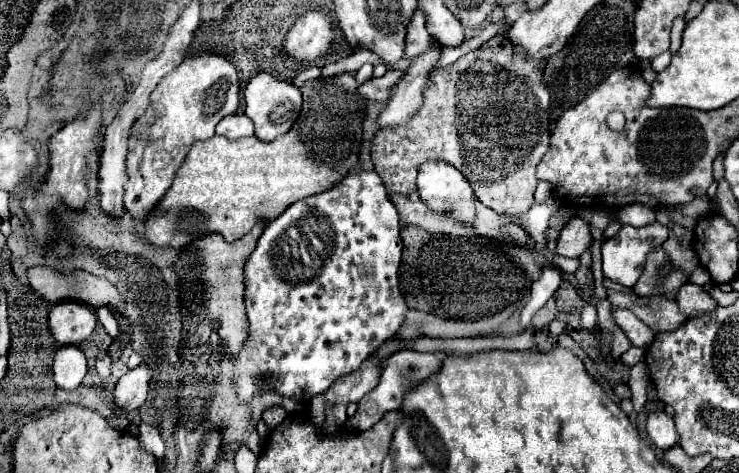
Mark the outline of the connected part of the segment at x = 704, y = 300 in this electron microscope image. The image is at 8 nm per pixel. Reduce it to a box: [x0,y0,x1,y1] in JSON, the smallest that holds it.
[677,283,715,319]

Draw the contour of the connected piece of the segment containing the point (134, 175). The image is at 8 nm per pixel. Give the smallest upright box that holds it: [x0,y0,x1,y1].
[125,51,253,221]

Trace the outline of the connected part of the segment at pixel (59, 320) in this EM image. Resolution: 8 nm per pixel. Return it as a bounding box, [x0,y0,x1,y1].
[49,303,95,345]

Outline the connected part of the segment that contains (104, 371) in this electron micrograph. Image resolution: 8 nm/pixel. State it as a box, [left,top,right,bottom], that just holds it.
[95,353,111,379]

